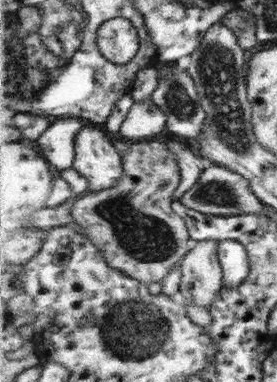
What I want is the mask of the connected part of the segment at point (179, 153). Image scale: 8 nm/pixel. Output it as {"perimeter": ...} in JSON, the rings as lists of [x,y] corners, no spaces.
{"perimeter":[[[173,140],[167,143],[168,147],[176,153],[176,159],[178,159],[183,176],[182,186],[180,186],[180,190],[175,192],[175,197],[178,198],[178,196],[186,194],[186,190],[200,180],[202,172],[213,164],[208,159],[198,156],[194,149],[190,150],[191,146],[189,143],[182,144]]]}

